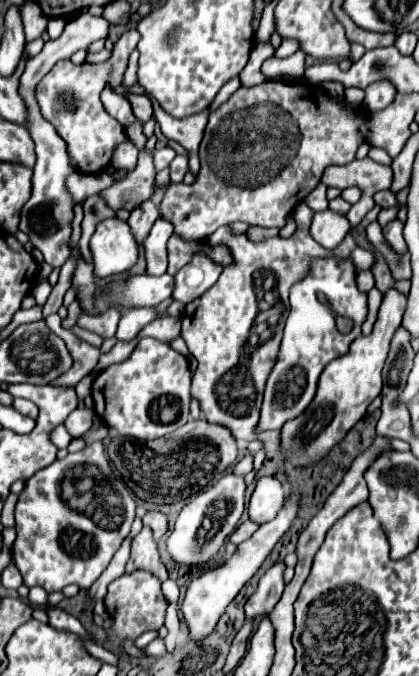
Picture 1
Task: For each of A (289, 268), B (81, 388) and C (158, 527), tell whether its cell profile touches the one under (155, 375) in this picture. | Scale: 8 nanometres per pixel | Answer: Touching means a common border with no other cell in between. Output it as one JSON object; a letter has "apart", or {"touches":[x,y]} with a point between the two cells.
{"A":{"touches":[190,385]},"B":{"touches":[92,383]},"C":"apart"}

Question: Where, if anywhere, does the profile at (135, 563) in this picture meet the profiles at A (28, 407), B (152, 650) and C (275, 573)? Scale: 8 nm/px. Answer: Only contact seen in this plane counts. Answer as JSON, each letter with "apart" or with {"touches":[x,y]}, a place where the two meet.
{"A":"apart","B":"apart","C":"apart"}

